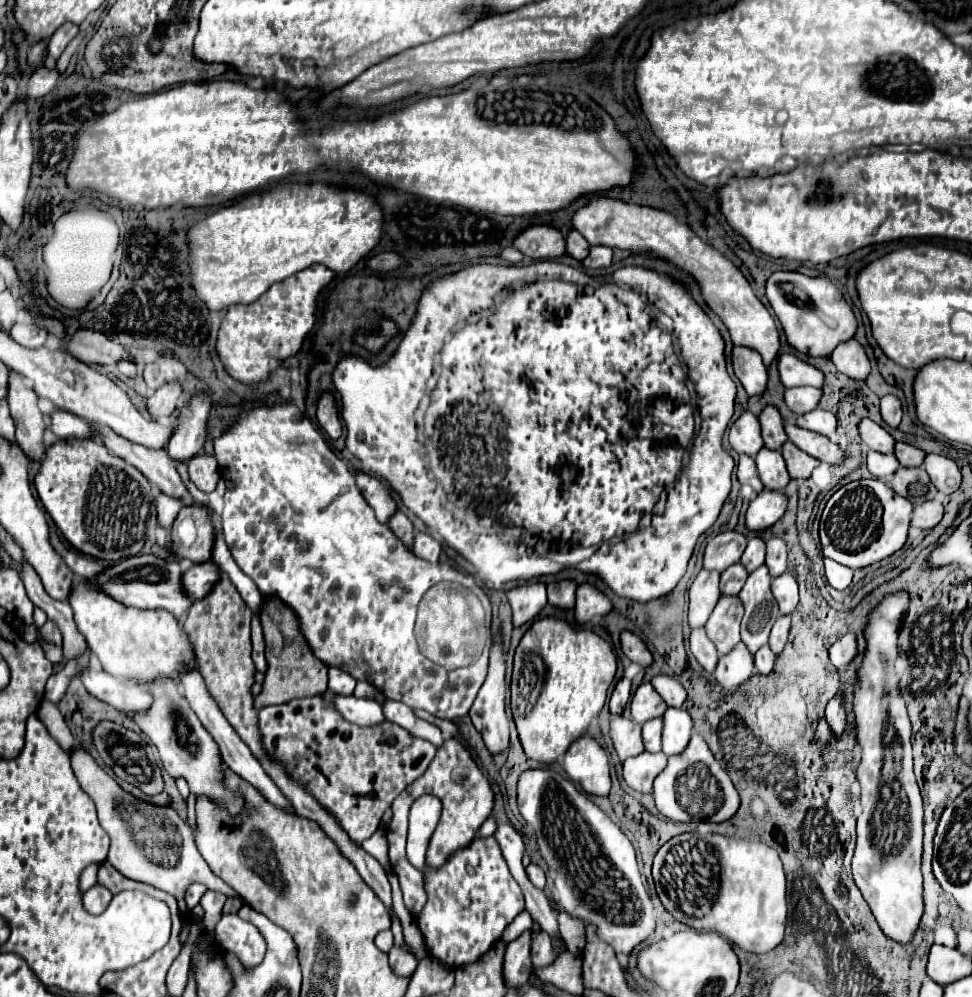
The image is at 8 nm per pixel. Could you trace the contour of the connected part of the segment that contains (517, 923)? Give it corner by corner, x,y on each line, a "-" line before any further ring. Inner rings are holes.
523,911
523,915
519,915
507,929
505,929
505,933
503,933
503,941
505,943
511,943
511,941
515,941
523,931
527,931
527,929
531,929
533,927
533,921
529,919
529,915
527,915
527,911

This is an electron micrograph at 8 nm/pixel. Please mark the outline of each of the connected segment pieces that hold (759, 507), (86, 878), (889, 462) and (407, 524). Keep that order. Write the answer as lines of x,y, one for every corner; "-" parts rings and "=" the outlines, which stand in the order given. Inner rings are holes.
763,489
747,509
747,527
751,531
761,531
777,523
787,509
785,491
=
89,865
89,867
81,873
81,877
79,877
79,889
81,889
81,891
87,891
89,887
93,887
93,885
97,883
97,869
99,869
99,865
=
869,451
867,453
867,467
873,477
887,479
887,475
891,477
899,469
899,461
895,455
883,455
883,453
=
395,511
395,513
391,515
391,519
389,519
389,525
393,527
393,531
399,535
399,539
401,539
407,547
413,545
413,525
411,525
411,521
409,521
409,517
407,517
405,513

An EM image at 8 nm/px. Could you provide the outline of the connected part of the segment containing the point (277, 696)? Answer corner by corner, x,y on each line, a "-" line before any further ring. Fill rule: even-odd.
269,597
261,611
261,625
267,643
267,675
263,683
263,693
255,699
255,709
265,707
269,703
285,703
295,697
311,697
327,691
327,667
315,659
305,637
299,631
299,623
295,613
281,603
277,597

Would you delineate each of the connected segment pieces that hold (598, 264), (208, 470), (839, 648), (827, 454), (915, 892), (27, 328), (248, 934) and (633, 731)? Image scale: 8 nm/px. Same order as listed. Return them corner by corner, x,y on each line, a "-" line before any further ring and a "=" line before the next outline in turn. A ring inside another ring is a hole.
591,247
589,257
583,259
583,267
591,267
591,269
603,269
611,265
611,255
613,251
609,247
=
197,455
197,459
191,459
187,463
187,473
189,473
189,481
195,483
195,487
201,489
203,493
215,491
217,481
221,477
219,465
211,455
=
855,633
843,635
829,649
829,657
831,657
831,663
835,667
849,665
857,657
857,653
859,653
859,649
857,649
857,635
=
785,425
787,437
805,453
809,453
811,457
829,463
829,465
837,465
845,459
841,447
837,443
833,443
829,437
819,435
815,431
809,429
801,429
797,425
=
907,591
891,593
885,601
871,613
867,625
867,653
859,669
859,689
855,691
855,725
859,745
863,747
863,761
857,769
857,779
861,783
861,805
863,813
857,819
857,847
853,855
853,879
867,901
873,917
877,919
883,933
897,941
909,943
919,927
923,915
923,877
921,877
921,841
923,841
923,801
919,785
913,775
913,755
911,755
911,723
907,717
905,701
897,689
899,677
895,673
895,659
899,657
897,635
901,627
903,613
909,605
=
17,323
9,331
9,335
13,341
17,341
19,345
23,345
27,349
39,349
47,339
47,329
35,325
35,323
=
223,915
215,927
215,941
231,951
237,953
243,965
253,967
261,963
265,955
265,939
259,939
257,927
245,923
239,915
=
625,717
611,719
611,739
621,761
645,751
641,739
641,725
635,723
633,719
625,719

